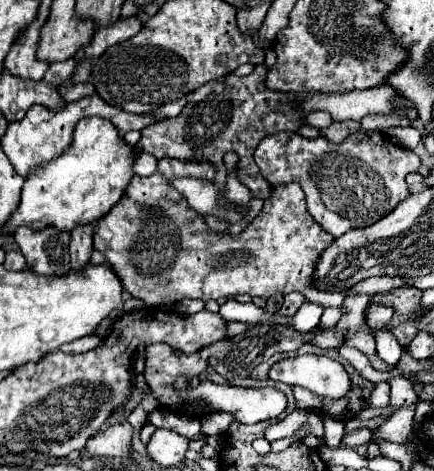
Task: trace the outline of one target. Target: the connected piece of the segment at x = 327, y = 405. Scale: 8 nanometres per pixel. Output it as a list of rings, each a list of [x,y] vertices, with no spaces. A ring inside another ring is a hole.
[[[303,345],[303,353],[319,353],[319,355],[327,355],[336,361],[339,361],[345,367],[349,377],[351,377],[351,389],[345,397],[341,399],[323,399],[317,395],[313,395],[309,390],[295,386],[292,387],[293,395],[297,403],[297,409],[311,409],[311,411],[323,411],[327,415],[333,415],[333,417],[353,417],[357,413],[361,413],[367,405],[367,399],[373,391],[373,383],[365,381],[353,367],[351,363],[347,363],[346,360],[341,358],[337,352],[337,349],[319,349],[315,345]]]

